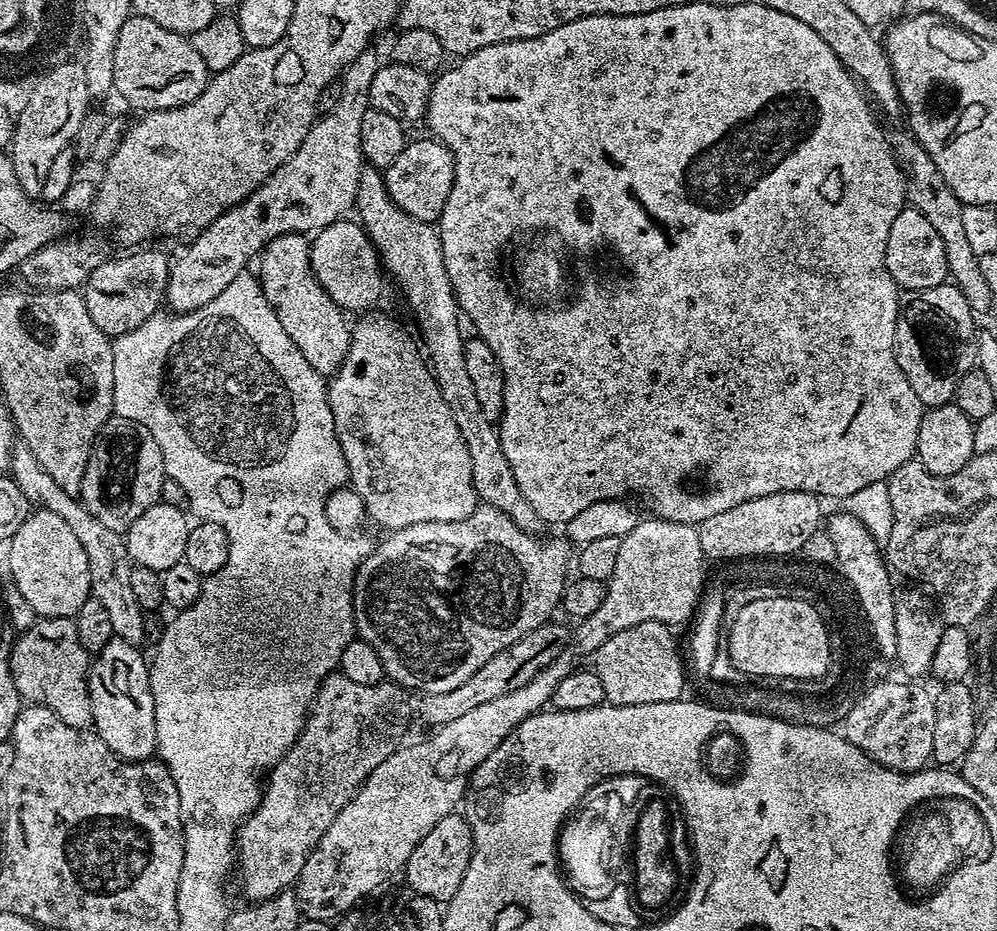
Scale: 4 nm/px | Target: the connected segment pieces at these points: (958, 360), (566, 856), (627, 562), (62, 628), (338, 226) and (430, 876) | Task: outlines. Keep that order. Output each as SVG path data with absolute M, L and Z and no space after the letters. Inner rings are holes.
M951 282L924 288L911 298L913 300L909 304L907 301L901 307L896 319L896 361L925 409L937 408L955 397L962 374L977 367L977 317L962 290L958 290Z
M588 808L577 814L563 825L558 837L558 860L572 890L578 896L604 896L612 888L614 877L623 871L622 854L618 847L610 846L608 840L614 836L612 826L600 811Z
M655 518L641 519L640 524L634 526L634 530L630 530L630 534L626 534L620 541L618 562L614 565L614 574L606 581L608 593L602 606L598 606L594 614L575 625L576 632L574 628L570 636L574 648L576 644L578 651L594 654L600 649L602 642L606 642L606 638L618 634L618 630L630 630L630 626L638 626L638 622L680 626L683 620L691 621L706 583L704 564L706 565L706 557L702 550L700 533L693 525Z
M46 616L37 619L25 632L15 637L10 658L14 686L18 686L21 701L54 710L66 726L88 728L92 723L88 669L90 654L78 642L75 619L66 616Z
M355 219L339 220L315 233L311 250L316 280L341 310L348 314L364 314L379 305L376 303L384 292L386 273L376 254L375 246L368 241L368 235Z
M459 811L446 814L442 822L437 822L414 846L410 858L404 863L402 876L408 879L411 891L418 896L434 898L438 903L447 905L448 901L458 894L458 886L462 886L462 878L466 878L466 866L470 866L474 838L470 830L470 822Z

